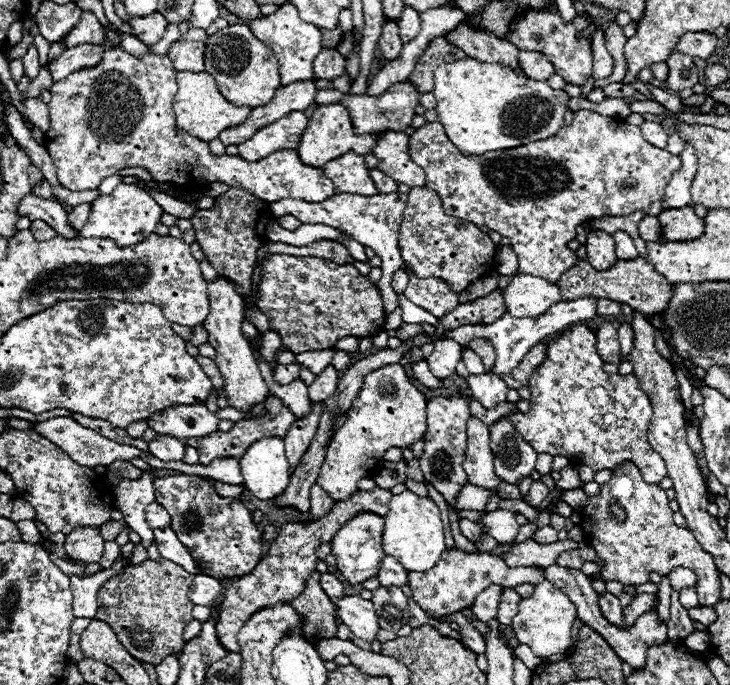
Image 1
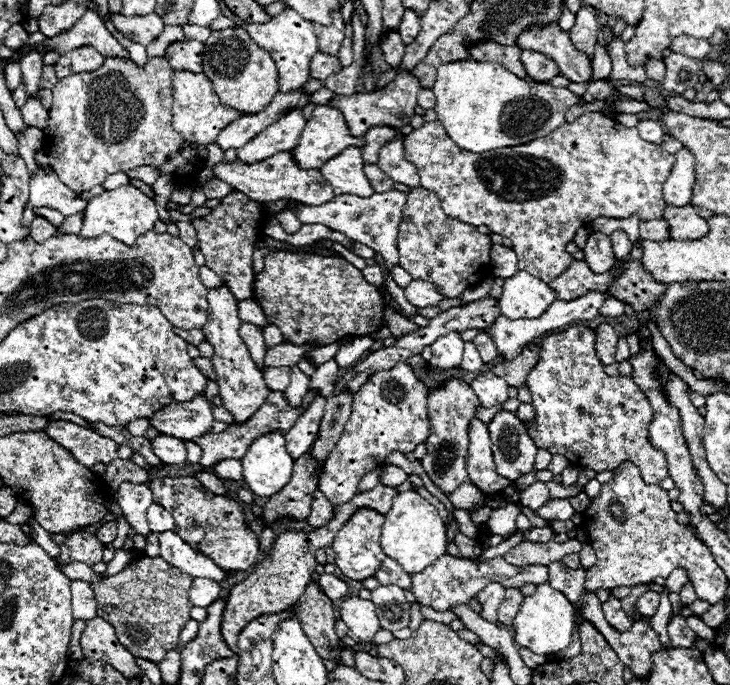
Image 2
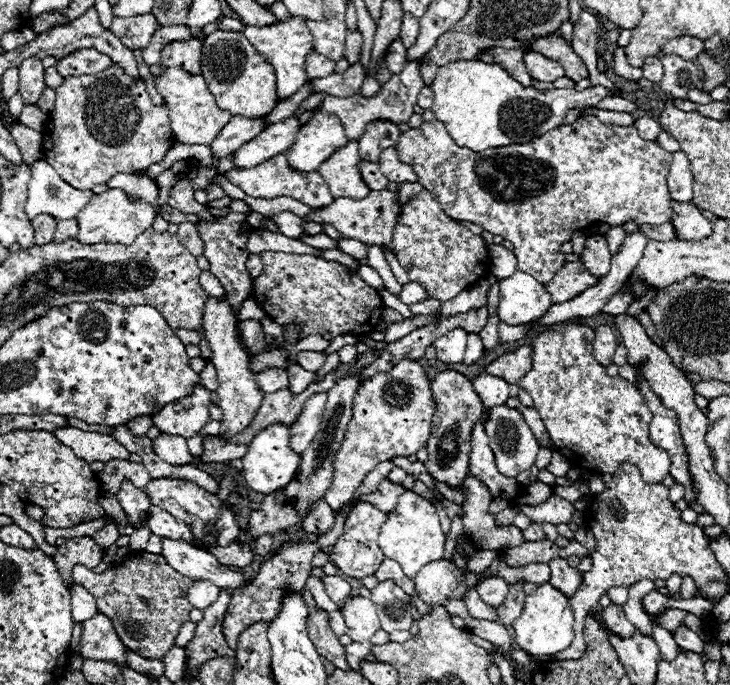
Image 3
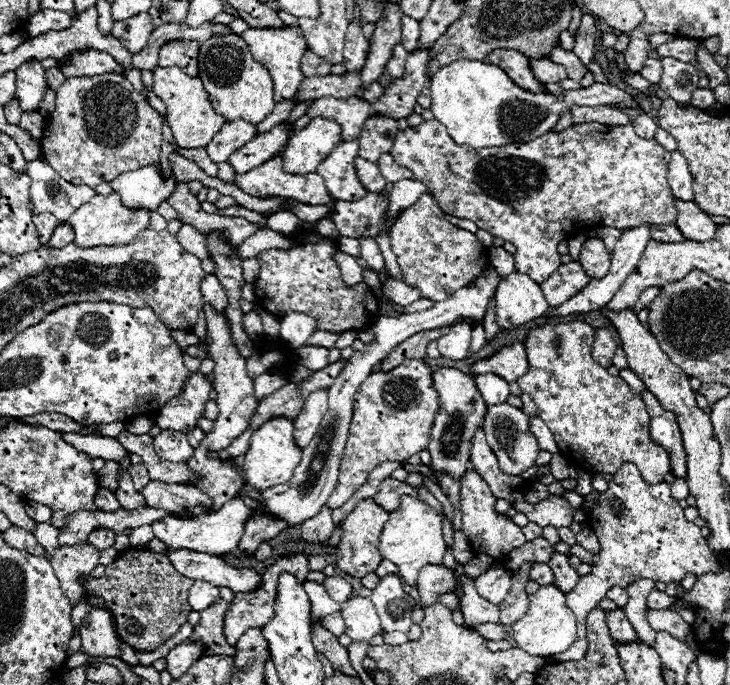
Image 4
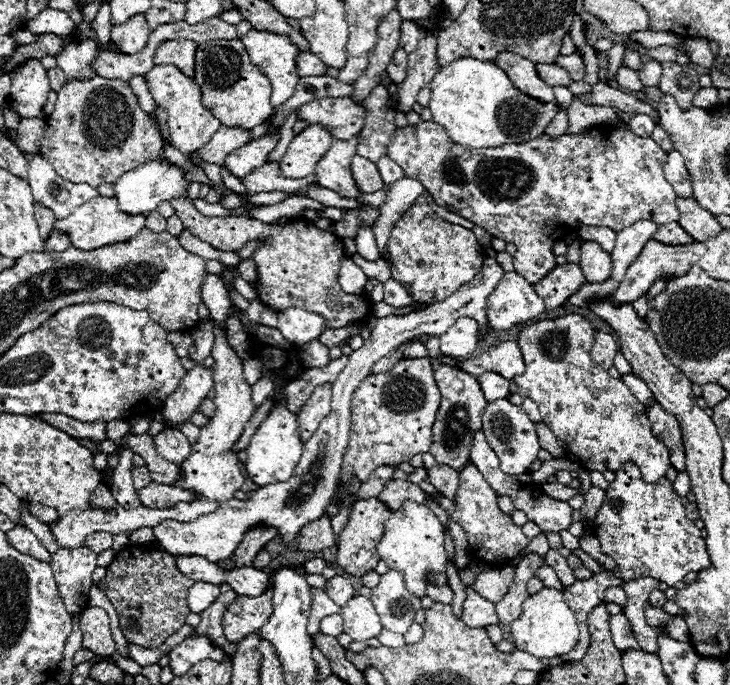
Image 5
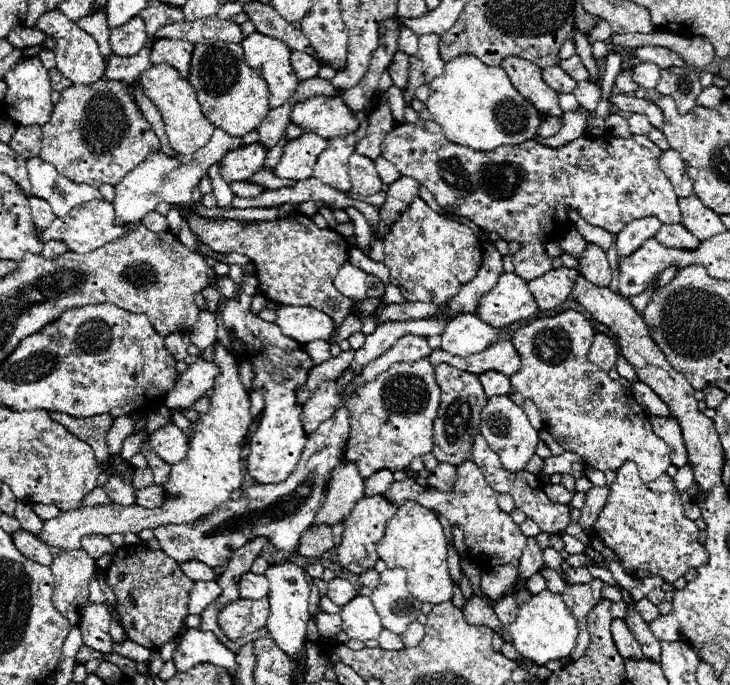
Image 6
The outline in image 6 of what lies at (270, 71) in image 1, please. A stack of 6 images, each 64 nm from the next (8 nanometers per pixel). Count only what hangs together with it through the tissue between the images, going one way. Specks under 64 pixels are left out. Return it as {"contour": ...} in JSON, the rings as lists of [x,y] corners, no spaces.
{"contour":[[[212,42],[194,46],[190,74],[186,78],[198,94],[202,114],[224,132],[244,136],[252,132],[268,114],[268,84],[246,64],[240,44]]]}

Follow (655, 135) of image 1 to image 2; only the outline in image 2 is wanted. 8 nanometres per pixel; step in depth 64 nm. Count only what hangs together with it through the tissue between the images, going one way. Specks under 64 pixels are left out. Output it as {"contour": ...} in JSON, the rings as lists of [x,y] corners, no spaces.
{"contour":[[[640,120],[638,122],[638,132],[644,140],[648,142],[656,142],[656,144],[662,144],[662,138],[664,138],[664,128],[656,122],[656,120]]]}

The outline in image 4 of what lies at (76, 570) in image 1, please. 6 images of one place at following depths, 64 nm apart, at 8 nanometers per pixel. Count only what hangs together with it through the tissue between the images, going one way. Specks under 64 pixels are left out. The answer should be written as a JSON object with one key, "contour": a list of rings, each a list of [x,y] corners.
{"contour":[[[128,546],[120,554],[122,556],[106,566],[106,576],[88,578],[86,590],[88,594],[96,594],[106,600],[106,606],[116,616],[116,630],[126,644],[142,652],[152,652],[176,634],[184,622],[188,622],[192,608],[186,598],[192,580],[176,572],[166,554],[134,546]]]}

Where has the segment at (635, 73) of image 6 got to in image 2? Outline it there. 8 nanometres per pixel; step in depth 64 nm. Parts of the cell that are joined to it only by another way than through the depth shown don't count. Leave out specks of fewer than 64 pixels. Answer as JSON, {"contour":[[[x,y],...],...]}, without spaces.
{"contour":[[[648,58],[648,62],[644,64],[646,68],[646,74],[650,80],[656,80],[656,82],[662,82],[664,80],[664,74],[666,74],[666,66],[662,60],[656,60],[656,58]]]}

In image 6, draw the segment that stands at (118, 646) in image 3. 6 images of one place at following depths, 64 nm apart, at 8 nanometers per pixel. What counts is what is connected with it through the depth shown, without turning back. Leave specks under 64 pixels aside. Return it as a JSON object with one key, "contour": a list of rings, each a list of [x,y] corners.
{"contour":[[[86,602],[86,608],[80,618],[80,630],[84,644],[102,652],[110,654],[112,652],[112,638],[110,638],[110,610],[104,604],[94,604]]]}

